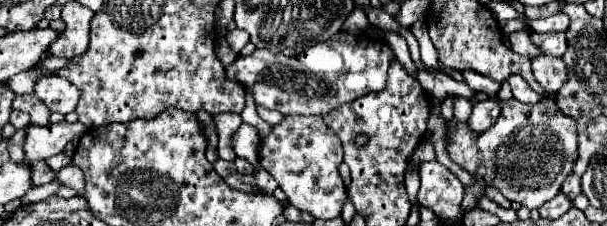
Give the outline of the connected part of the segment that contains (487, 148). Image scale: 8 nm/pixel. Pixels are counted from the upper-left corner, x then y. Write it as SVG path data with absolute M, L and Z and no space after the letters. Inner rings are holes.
M543 97L535 105L525 105L517 99L509 99L501 101L501 115L497 123L485 133L475 133L469 129L469 123L453 119L449 129L447 153L453 163L473 175L483 177L487 185L501 191L509 201L517 201L527 209L539 209L545 201L553 199L561 191L565 177L573 173L573 165L577 161L577 125L571 117L563 115L557 109L555 99L551 97Z

